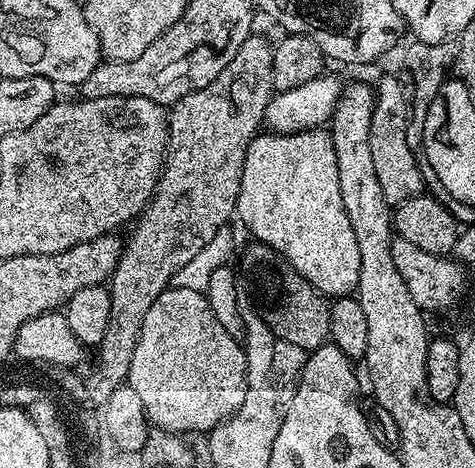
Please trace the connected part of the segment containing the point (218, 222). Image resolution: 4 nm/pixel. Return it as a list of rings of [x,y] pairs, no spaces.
[[[250,34],[245,39],[243,46],[239,46],[235,53],[235,58],[231,58],[231,62],[223,66],[223,71],[219,78],[215,78],[215,82],[203,86],[203,90],[187,94],[168,109],[169,141],[165,147],[165,164],[161,167],[161,176],[157,180],[157,191],[136,221],[137,229],[124,245],[113,275],[107,281],[111,294],[111,322],[99,345],[101,361],[97,365],[94,363],[88,373],[87,384],[92,395],[102,397],[110,392],[111,384],[119,385],[128,381],[129,363],[135,354],[141,323],[143,318],[147,318],[147,310],[151,310],[155,298],[159,298],[159,294],[163,294],[172,285],[175,274],[179,274],[179,270],[183,270],[183,266],[187,266],[187,262],[191,262],[191,258],[195,258],[195,254],[199,254],[199,250],[203,250],[203,246],[207,246],[207,242],[215,238],[219,229],[230,223],[229,219],[234,219],[247,146],[251,146],[251,142],[262,131],[267,102],[271,102],[275,91],[274,45],[268,44],[263,37],[257,35]]]

